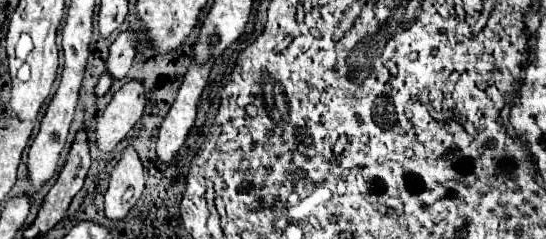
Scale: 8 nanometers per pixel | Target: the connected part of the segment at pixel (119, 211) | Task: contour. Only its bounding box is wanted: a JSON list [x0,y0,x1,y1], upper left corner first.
[104,144,144,220]

